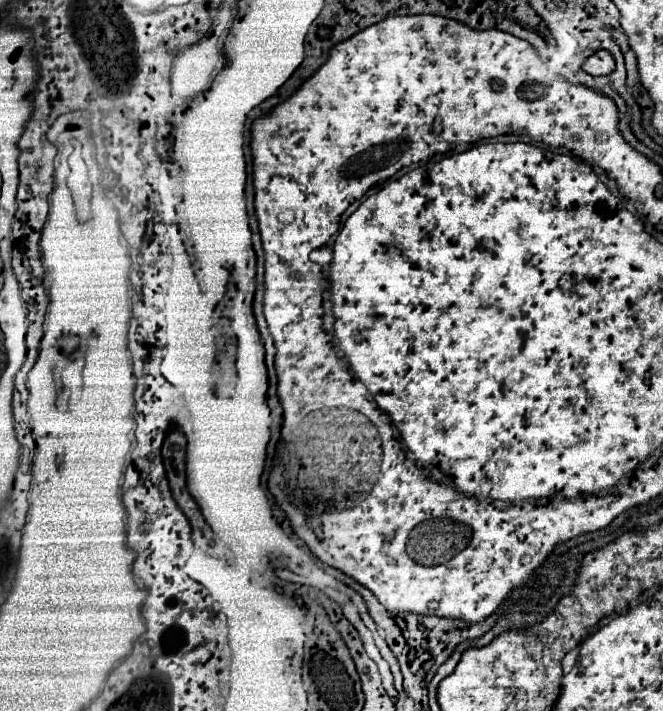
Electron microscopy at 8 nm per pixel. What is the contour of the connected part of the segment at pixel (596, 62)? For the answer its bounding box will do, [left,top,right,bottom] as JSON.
[583,49,615,75]

